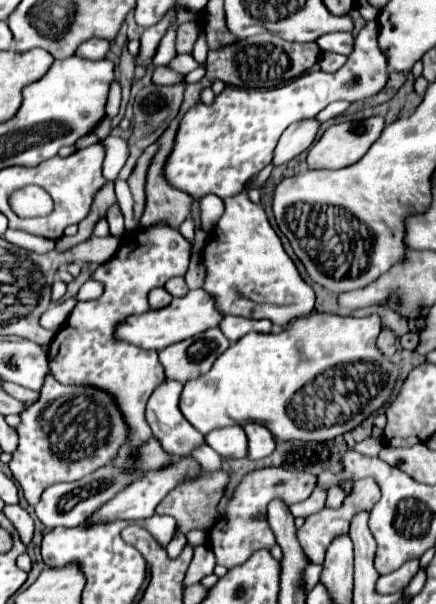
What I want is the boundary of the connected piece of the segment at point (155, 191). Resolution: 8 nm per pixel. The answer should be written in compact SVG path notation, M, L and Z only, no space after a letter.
M159 146L149 170L147 170L147 186L145 186L145 212L139 220L139 230L147 230L160 222L166 222L174 228L179 228L189 214L193 198L187 194L179 194L179 190L169 190L165 180L161 178L161 162L165 162L171 146Z

